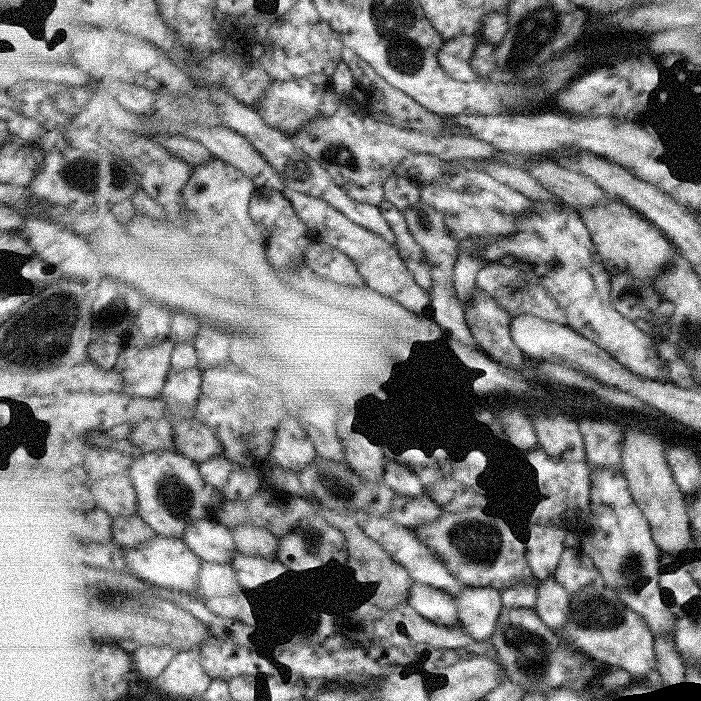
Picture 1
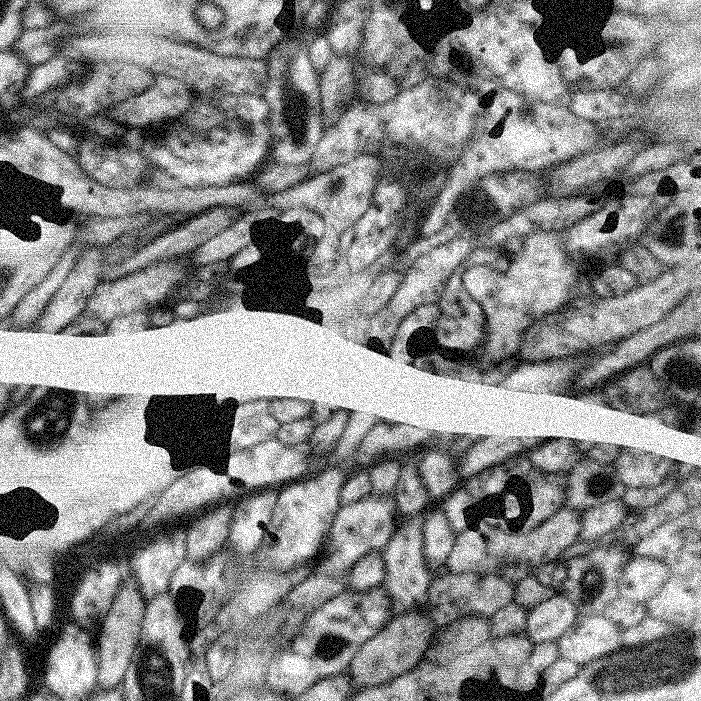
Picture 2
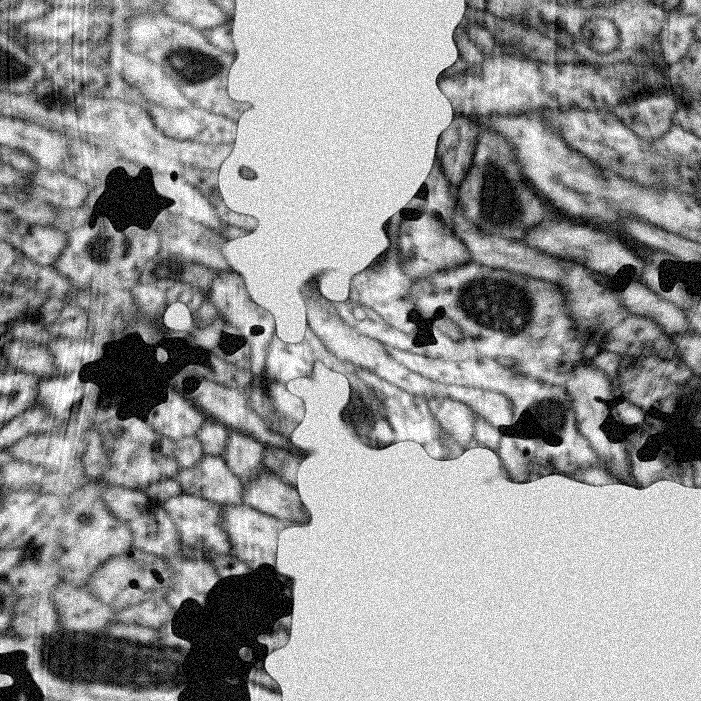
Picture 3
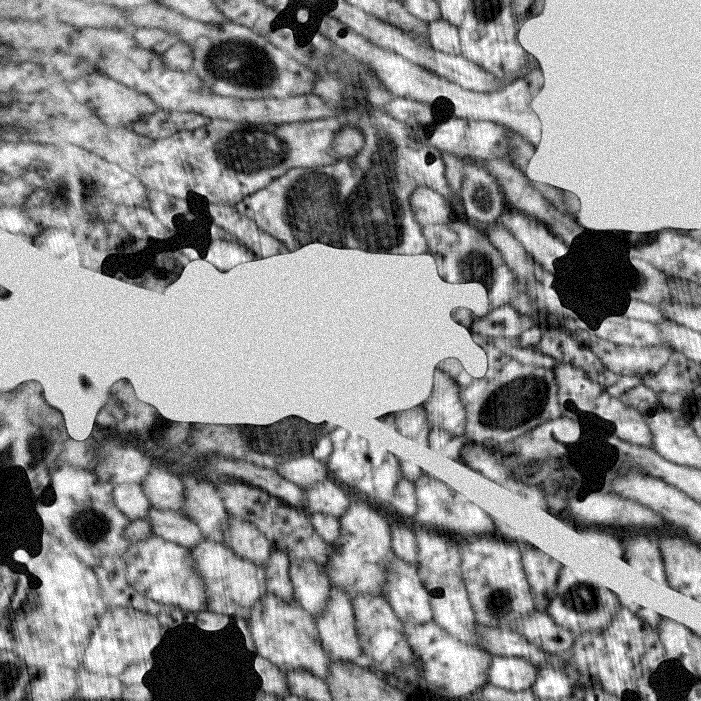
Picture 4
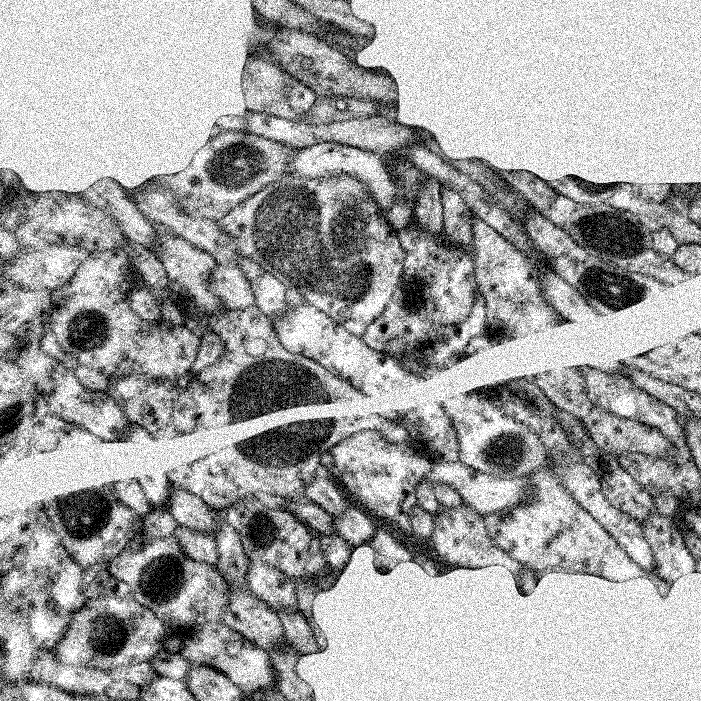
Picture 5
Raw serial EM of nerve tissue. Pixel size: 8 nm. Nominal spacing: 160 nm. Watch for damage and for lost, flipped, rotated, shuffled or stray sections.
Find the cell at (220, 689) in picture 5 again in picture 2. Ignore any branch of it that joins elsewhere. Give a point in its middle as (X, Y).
(544, 623)

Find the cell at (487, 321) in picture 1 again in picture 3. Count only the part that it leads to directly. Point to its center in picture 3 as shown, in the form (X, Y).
(516, 463)

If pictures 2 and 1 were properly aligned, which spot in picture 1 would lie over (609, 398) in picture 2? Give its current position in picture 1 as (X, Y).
(176, 341)

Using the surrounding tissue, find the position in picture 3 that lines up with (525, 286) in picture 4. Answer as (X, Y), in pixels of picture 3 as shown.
(570, 307)

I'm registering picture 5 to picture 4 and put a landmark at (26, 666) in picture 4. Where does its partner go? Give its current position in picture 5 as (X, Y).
(1, 638)

